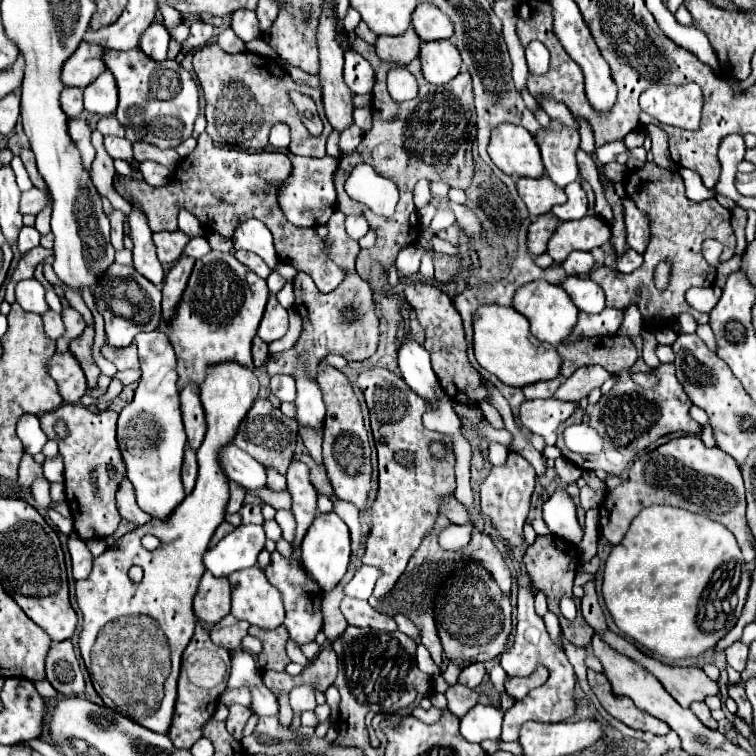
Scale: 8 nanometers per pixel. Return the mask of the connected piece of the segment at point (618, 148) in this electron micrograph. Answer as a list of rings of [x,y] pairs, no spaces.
[[[610,142],[610,144],[604,144],[604,146],[596,148],[596,156],[598,156],[598,160],[600,160],[602,164],[608,164],[608,162],[614,160],[616,154],[624,151],[627,151],[624,142]]]

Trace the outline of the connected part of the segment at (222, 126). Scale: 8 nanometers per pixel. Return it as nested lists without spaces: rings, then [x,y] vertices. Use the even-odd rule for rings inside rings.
[[[206,44],[194,52],[194,72],[202,84],[206,98],[206,120],[208,120],[206,132],[212,136],[216,144],[238,146],[244,150],[264,150],[268,146],[270,128],[276,122],[286,122],[292,130],[290,152],[312,158],[326,156],[324,144],[328,134],[332,132],[332,126],[324,116],[320,88],[298,86],[290,78],[290,74],[278,64],[278,60],[258,56],[252,52],[228,54],[218,44]],[[290,90],[302,90],[304,94],[314,98],[320,118],[324,122],[324,132],[320,136],[312,136],[302,124],[302,114],[296,110],[296,106],[288,96]]]

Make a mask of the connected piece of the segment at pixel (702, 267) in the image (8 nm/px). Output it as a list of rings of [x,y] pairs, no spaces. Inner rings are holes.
[[[646,164],[644,168],[632,172],[626,178],[626,194],[628,198],[632,198],[636,202],[636,206],[640,206],[640,210],[644,210],[650,216],[650,244],[648,250],[644,252],[644,264],[630,272],[630,274],[622,274],[618,270],[608,270],[608,268],[600,268],[594,270],[590,274],[590,278],[602,286],[604,294],[606,294],[606,306],[610,308],[628,308],[632,302],[638,304],[642,316],[648,322],[656,322],[656,324],[668,324],[670,320],[674,320],[678,314],[688,312],[692,314],[698,324],[708,324],[708,314],[702,314],[694,308],[688,306],[684,294],[688,288],[692,286],[706,286],[712,280],[706,280],[710,276],[714,276],[714,268],[704,260],[700,246],[706,238],[716,238],[724,244],[724,252],[720,256],[720,262],[726,262],[734,256],[736,252],[736,236],[734,230],[730,226],[730,212],[718,204],[718,200],[704,200],[704,202],[692,202],[686,192],[684,192],[684,182],[682,176],[674,170],[660,170],[656,164]],[[660,260],[672,260],[672,276],[670,276],[670,284],[666,290],[660,290],[654,286],[654,268],[658,266]]]

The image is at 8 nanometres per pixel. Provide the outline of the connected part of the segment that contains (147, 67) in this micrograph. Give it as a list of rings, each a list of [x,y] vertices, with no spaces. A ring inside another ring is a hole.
[[[140,48],[120,52],[106,50],[106,68],[114,74],[118,84],[118,108],[116,118],[126,128],[130,142],[150,142],[162,150],[176,148],[180,142],[192,136],[194,120],[198,118],[198,86],[190,72],[186,72],[176,60],[156,62],[148,58]]]

